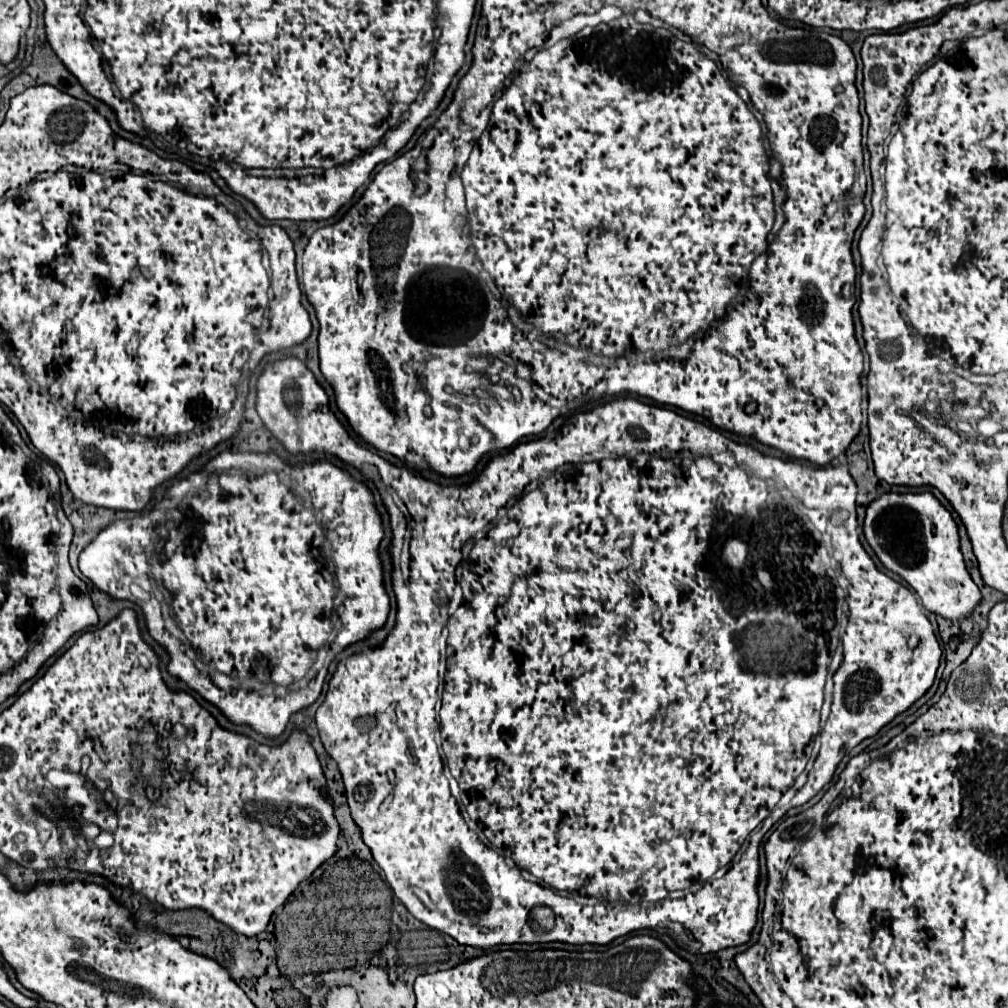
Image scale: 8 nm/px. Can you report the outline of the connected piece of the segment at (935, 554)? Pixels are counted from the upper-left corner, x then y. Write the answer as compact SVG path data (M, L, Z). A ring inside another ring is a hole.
M885 492L881 498L873 500L867 506L865 520L863 520L863 534L873 548L875 556L881 560L881 564L899 574L921 598L923 606L951 622L963 622L969 618L975 608L983 602L981 590L971 580L971 574L967 570L967 564L963 560L961 548L959 548L959 526L953 520L951 512L931 494L931 492L917 492L917 494L899 494L899 492Z

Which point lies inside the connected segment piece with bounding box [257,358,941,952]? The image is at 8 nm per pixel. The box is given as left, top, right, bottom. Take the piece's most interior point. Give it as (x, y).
(608, 752)

